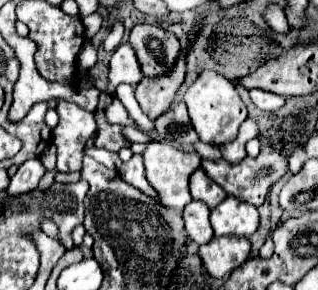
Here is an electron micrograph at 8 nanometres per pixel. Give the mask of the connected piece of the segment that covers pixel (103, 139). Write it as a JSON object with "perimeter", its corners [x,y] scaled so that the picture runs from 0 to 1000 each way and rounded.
{"perimeter":[[[299,379],[299,407],[305,407],[299,503],[336,510],[336,517],[349,517],[349,524],[374,524],[374,510],[406,503],[406,490],[381,469],[381,434],[349,434],[349,428],[336,428],[318,379]]]}

